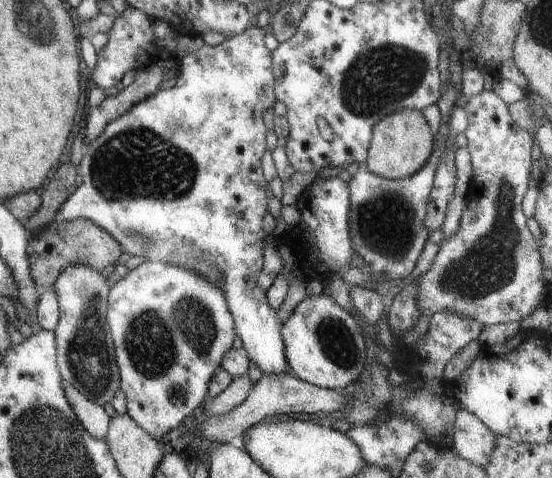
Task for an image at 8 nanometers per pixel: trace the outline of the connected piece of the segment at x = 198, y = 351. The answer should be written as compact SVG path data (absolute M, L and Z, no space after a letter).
M145 261L111 285L106 311L105 318L119 369L119 389L124 393L127 414L148 435L167 445L165 436L172 436L179 429L178 423L189 417L193 409L204 401L208 381L221 367L222 356L232 345L235 336L233 317L223 291L189 269Z

